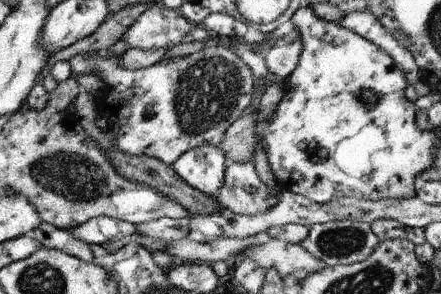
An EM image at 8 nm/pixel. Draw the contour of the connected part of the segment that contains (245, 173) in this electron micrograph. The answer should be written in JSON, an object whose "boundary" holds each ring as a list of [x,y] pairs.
{"boundary":[[[253,162],[228,163],[225,174],[227,182],[216,194],[222,210],[254,216],[276,206],[283,196],[282,190],[272,189],[260,181]]]}

